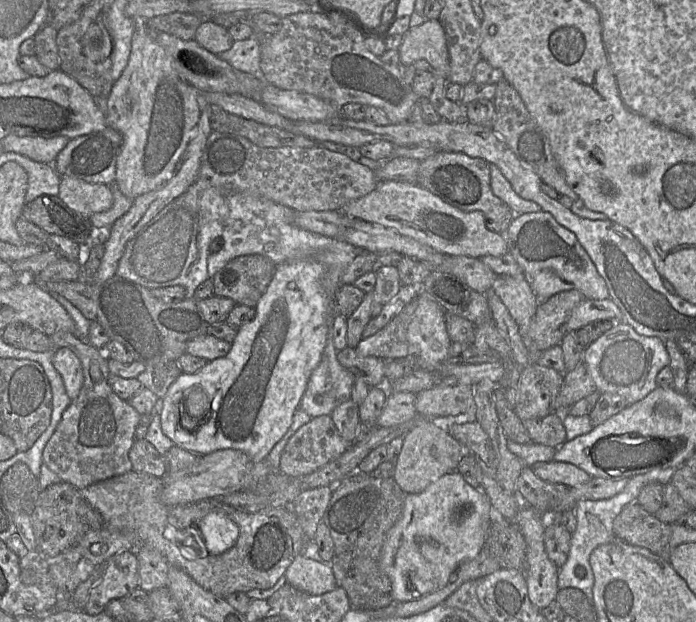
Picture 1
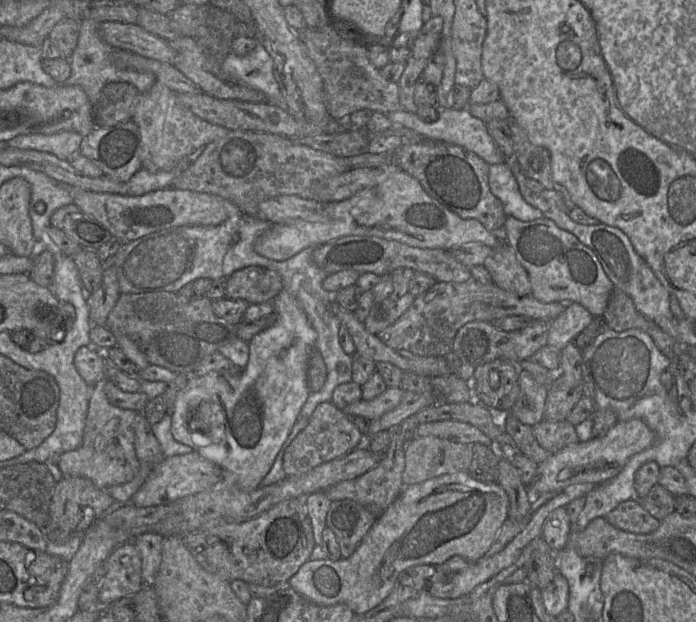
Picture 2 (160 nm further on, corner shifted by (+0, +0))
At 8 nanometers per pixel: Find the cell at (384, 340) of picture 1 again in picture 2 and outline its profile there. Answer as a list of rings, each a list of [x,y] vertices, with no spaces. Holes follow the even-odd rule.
[[[471,278],[466,282],[436,282],[433,287],[415,297],[409,309],[391,326],[377,334],[388,347],[405,350],[422,357],[445,357],[451,350],[458,330],[473,321],[492,322],[507,316],[527,316],[532,320],[554,320],[565,309],[565,303],[542,303],[532,295],[517,296],[499,288],[494,283],[481,284]]]

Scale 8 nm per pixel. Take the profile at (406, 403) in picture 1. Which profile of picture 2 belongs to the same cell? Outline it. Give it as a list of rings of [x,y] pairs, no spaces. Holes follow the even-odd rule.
[[[387,387],[381,395],[373,400],[360,399],[346,406],[342,411],[350,418],[361,416],[374,420],[395,409],[401,402],[404,392],[400,387]]]

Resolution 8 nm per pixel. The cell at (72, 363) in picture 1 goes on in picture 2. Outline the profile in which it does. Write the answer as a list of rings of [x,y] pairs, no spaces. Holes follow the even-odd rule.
[[[90,344],[77,350],[74,365],[89,386],[107,378],[107,358]]]

